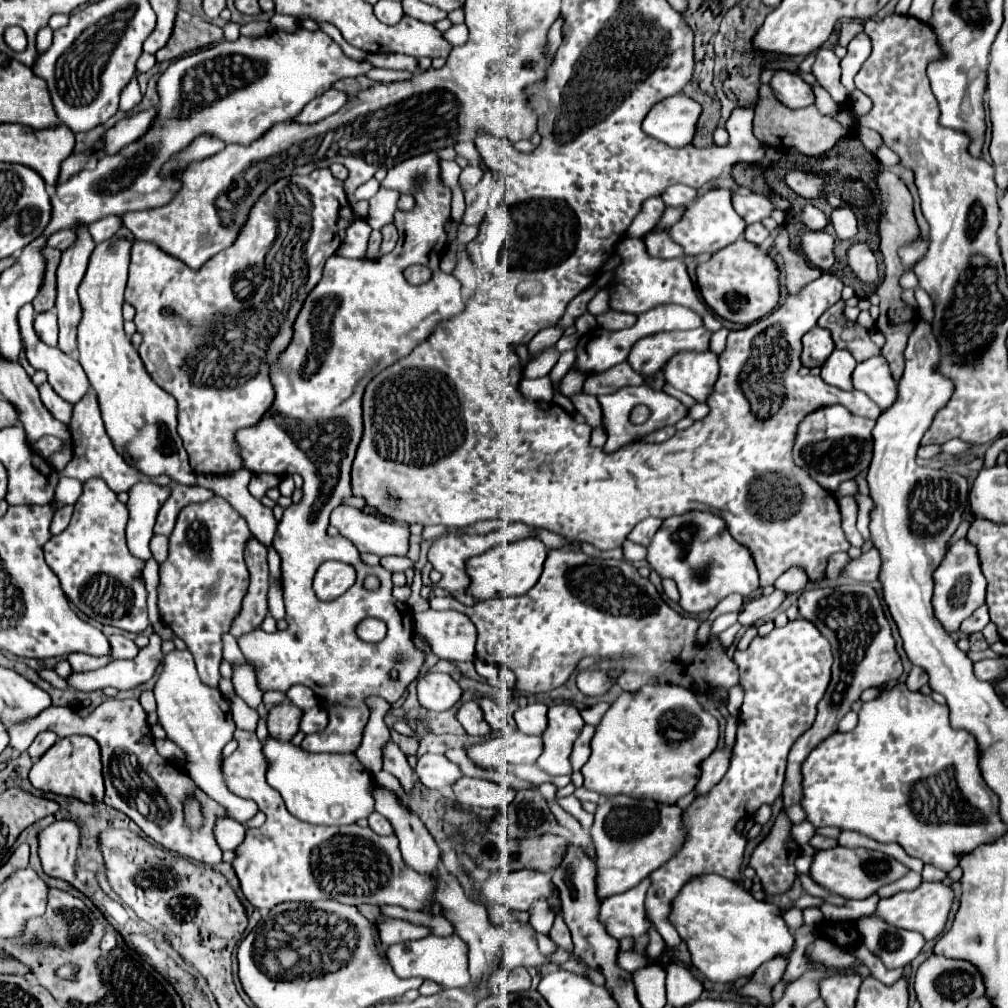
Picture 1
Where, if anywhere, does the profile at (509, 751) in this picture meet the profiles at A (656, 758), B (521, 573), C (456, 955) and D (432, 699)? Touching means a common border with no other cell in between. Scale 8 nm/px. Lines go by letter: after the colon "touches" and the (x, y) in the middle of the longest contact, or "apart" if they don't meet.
A: apart
B: apart
C: apart
D: apart

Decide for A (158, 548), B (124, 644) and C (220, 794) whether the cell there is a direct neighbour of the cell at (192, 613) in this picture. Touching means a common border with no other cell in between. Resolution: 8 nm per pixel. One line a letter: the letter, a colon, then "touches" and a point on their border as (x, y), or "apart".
A: touches (168, 552)
B: apart
C: touches (197, 671)

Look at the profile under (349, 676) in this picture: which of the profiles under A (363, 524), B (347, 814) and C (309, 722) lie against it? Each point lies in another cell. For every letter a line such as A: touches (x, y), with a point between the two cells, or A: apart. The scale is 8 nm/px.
A: touches (351, 542)
B: touches (325, 752)
C: touches (325, 727)

